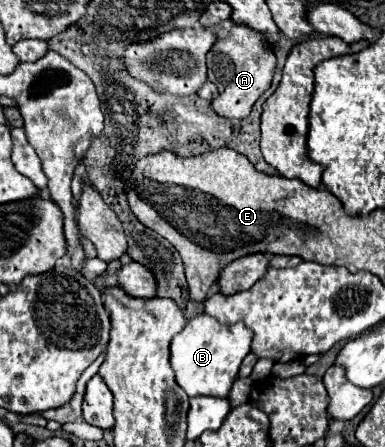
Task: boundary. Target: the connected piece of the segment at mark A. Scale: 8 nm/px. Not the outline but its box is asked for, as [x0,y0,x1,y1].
[208,24,276,118]

